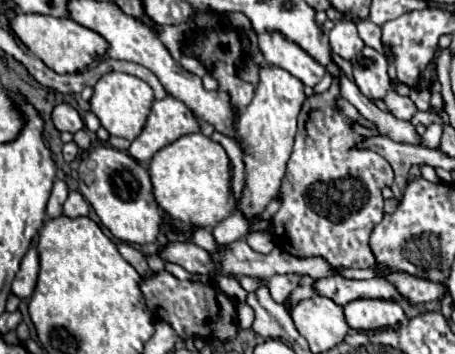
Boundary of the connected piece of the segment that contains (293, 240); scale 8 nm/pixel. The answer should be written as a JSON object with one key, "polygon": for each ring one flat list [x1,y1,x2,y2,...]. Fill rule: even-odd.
{"polygon":[[334,77,328,91,312,93,302,105,302,109,306,111,306,121,302,125,302,113,300,113,296,143,288,159,286,175,282,179,282,187,278,193,282,205,270,221,270,233,276,241,276,247,294,257,320,255,334,267,368,269,376,263,368,239,374,225,378,225,384,217,382,189,392,185,394,171,390,163,376,151,358,147,364,141,364,137,354,131,354,121,348,119,344,111,338,107,338,97,340,97,338,79,340,77]]}

